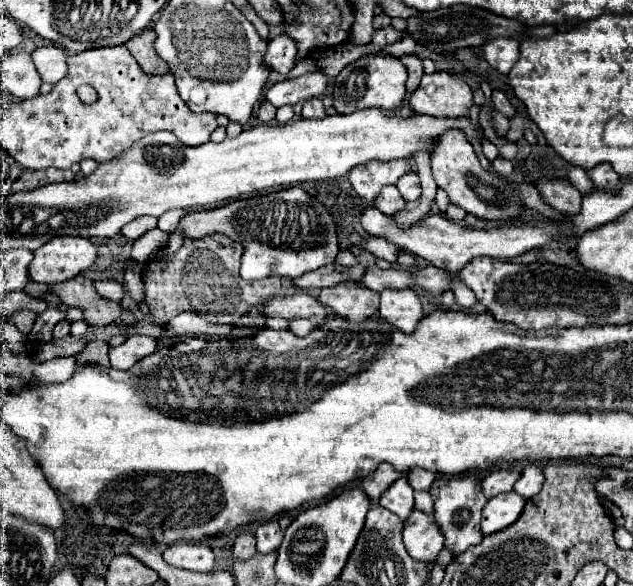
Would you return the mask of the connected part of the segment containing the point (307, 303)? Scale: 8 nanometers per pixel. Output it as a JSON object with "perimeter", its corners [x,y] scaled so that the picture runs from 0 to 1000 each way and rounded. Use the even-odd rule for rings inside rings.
{"perimeter":[[[463,500],[453,507],[434,507],[415,517],[412,534],[419,541],[447,541],[447,544],[476,544],[485,541],[498,555],[510,555],[517,531],[513,524],[485,500]]]}

